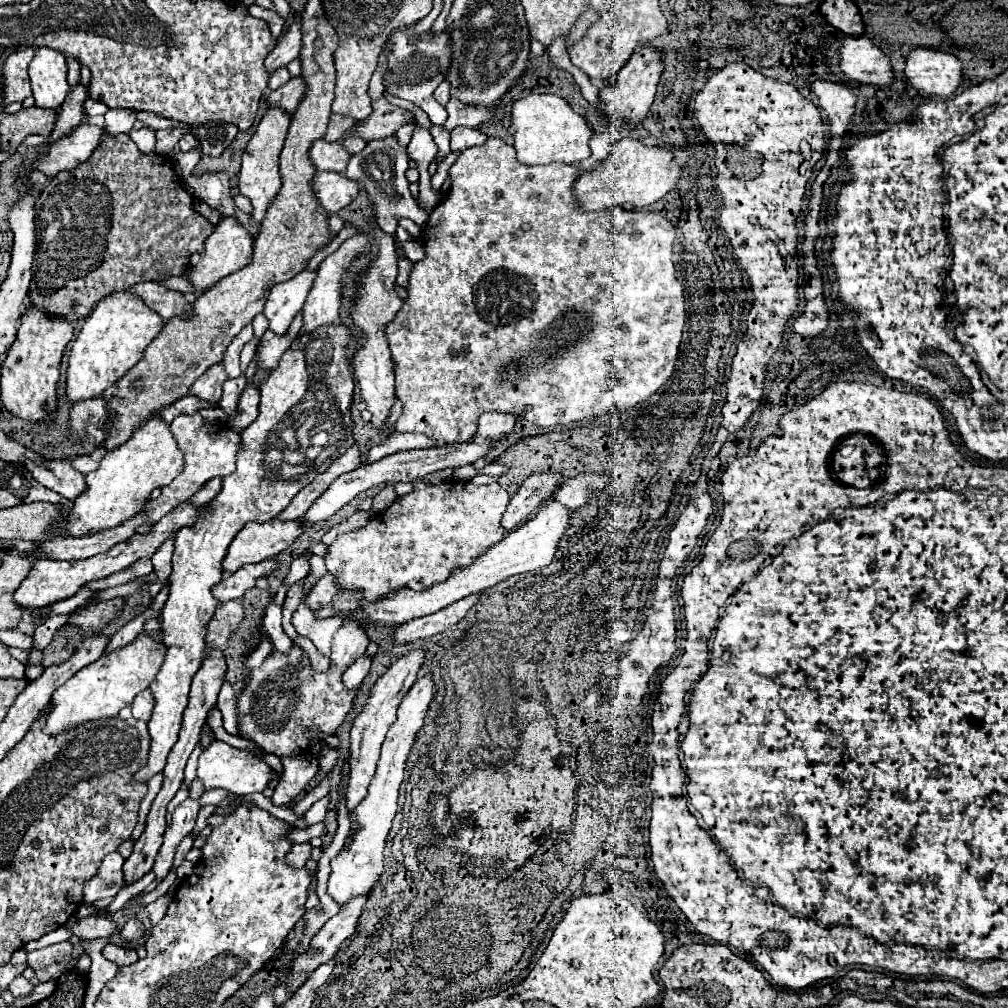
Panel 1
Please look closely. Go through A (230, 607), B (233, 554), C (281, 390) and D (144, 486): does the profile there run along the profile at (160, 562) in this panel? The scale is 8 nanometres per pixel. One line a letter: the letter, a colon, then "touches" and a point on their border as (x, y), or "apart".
A: apart
B: apart
C: touches (172, 555)
D: apart

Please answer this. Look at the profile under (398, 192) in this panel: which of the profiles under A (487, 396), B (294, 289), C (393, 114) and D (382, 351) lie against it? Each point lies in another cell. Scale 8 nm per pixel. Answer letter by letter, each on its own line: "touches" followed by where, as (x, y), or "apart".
A: touches (427, 221)
B: apart
C: touches (382, 137)
D: touches (383, 230)

